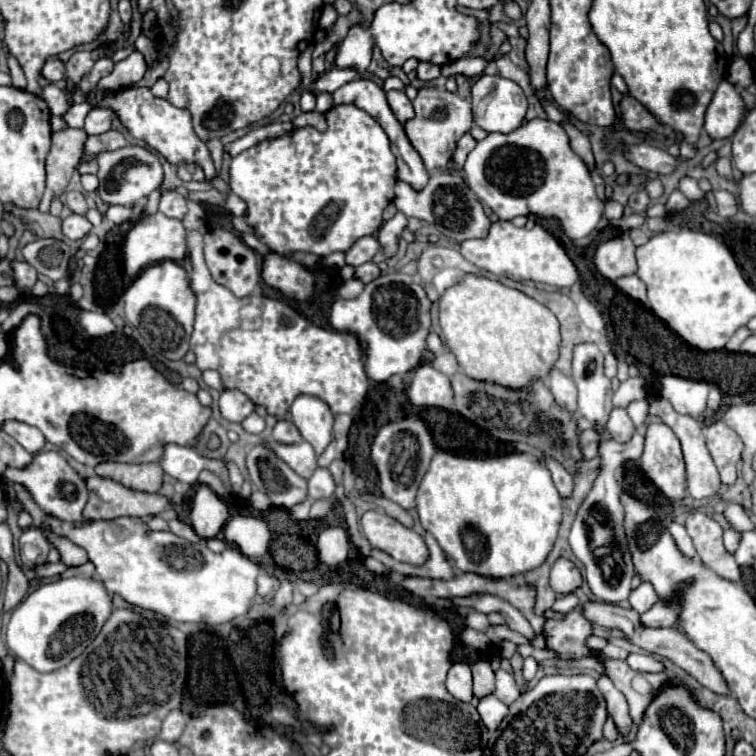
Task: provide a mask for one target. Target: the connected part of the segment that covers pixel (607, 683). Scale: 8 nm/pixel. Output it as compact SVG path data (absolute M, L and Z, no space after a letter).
M599 674L597 686L599 686L599 690L601 690L601 694L603 694L605 702L607 702L607 710L611 712L611 716L613 716L613 720L615 720L615 724L617 724L617 730L625 734L625 732L629 730L631 722L633 722L631 716L629 716L627 700L625 700L623 694L613 686L611 678L607 678L605 674Z

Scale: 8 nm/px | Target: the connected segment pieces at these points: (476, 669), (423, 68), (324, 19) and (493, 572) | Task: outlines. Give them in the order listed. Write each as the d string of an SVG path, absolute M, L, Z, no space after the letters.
M475 662L471 664L471 670L473 670L473 694L477 698L495 692L495 676L489 662Z
M419 62L419 66L417 66L417 76L421 80L433 80L439 74L441 74L441 66L437 66L433 62Z
M325 4L323 6L323 14L321 14L321 20L319 20L319 28L321 30L329 30L329 24L333 24L337 20L337 12L333 8L333 4Z
M439 450L419 484L417 512L421 526L435 536L443 552L453 560L455 568L461 572L507 578L525 574L545 562L559 532L563 500L551 480L545 460L533 452L495 452L491 456L477 458Z

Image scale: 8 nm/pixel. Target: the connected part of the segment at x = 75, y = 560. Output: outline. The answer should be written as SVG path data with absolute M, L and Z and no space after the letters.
M47 534L47 538L49 538L49 542L53 542L53 546L61 552L61 558L63 558L63 562L65 564L69 564L69 566L79 566L79 564L85 564L87 562L87 552L81 548L81 546L77 546L77 544L73 544L71 540L67 540L67 538L59 538L57 540L57 534Z

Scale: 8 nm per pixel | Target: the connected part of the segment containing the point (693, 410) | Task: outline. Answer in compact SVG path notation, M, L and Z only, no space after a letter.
M661 376L659 384L661 384L661 396L667 398L679 414L697 418L707 408L705 406L709 394L707 382L697 382L681 376Z

